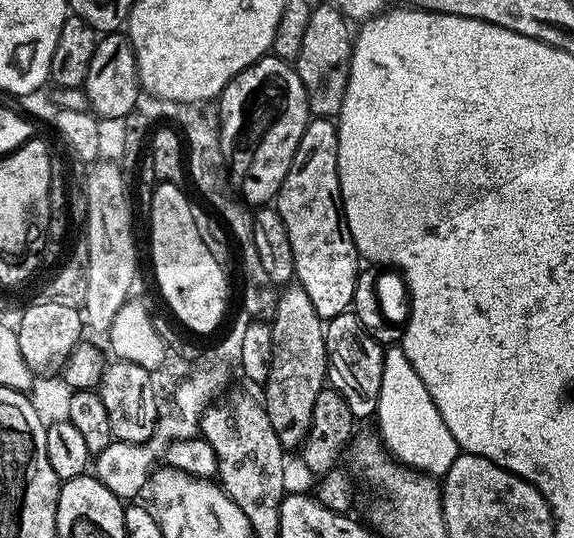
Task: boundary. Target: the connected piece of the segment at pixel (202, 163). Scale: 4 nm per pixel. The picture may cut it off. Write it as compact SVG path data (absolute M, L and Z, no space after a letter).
M145 91L140 93L136 109L149 114L154 119L167 117L170 120L167 122L173 123L180 130L185 148L188 150L188 177L194 180L194 185L202 192L203 199L222 216L223 223L230 228L235 243L239 245L238 253L242 256L243 307L248 312L254 313L250 315L273 314L274 308L278 306L279 290L264 271L260 256L257 255L256 243L253 241L254 214L251 206L242 200L232 184L226 156L222 154L217 112L213 108L203 107L193 101L173 101L164 97L151 96Z

